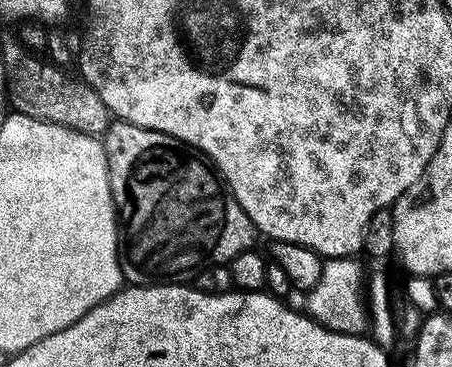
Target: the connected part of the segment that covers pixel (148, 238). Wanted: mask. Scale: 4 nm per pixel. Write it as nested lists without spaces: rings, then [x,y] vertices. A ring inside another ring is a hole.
[[[115,119],[111,122],[107,126],[106,133],[102,135],[101,142],[103,144],[107,168],[109,169],[109,185],[111,186],[111,196],[115,202],[117,226],[122,238],[125,240],[125,259],[126,262],[128,259],[135,266],[129,267],[127,265],[123,267],[123,278],[128,284],[181,283],[187,285],[194,280],[200,269],[230,264],[231,259],[237,257],[237,253],[245,253],[256,246],[255,239],[257,240],[257,232],[253,221],[249,221],[245,209],[241,209],[241,205],[237,205],[237,201],[233,198],[231,192],[227,190],[219,172],[215,170],[214,161],[208,155],[201,153],[195,147],[188,147],[180,139],[174,139],[160,131],[145,129],[141,125],[133,125],[127,119]]]

